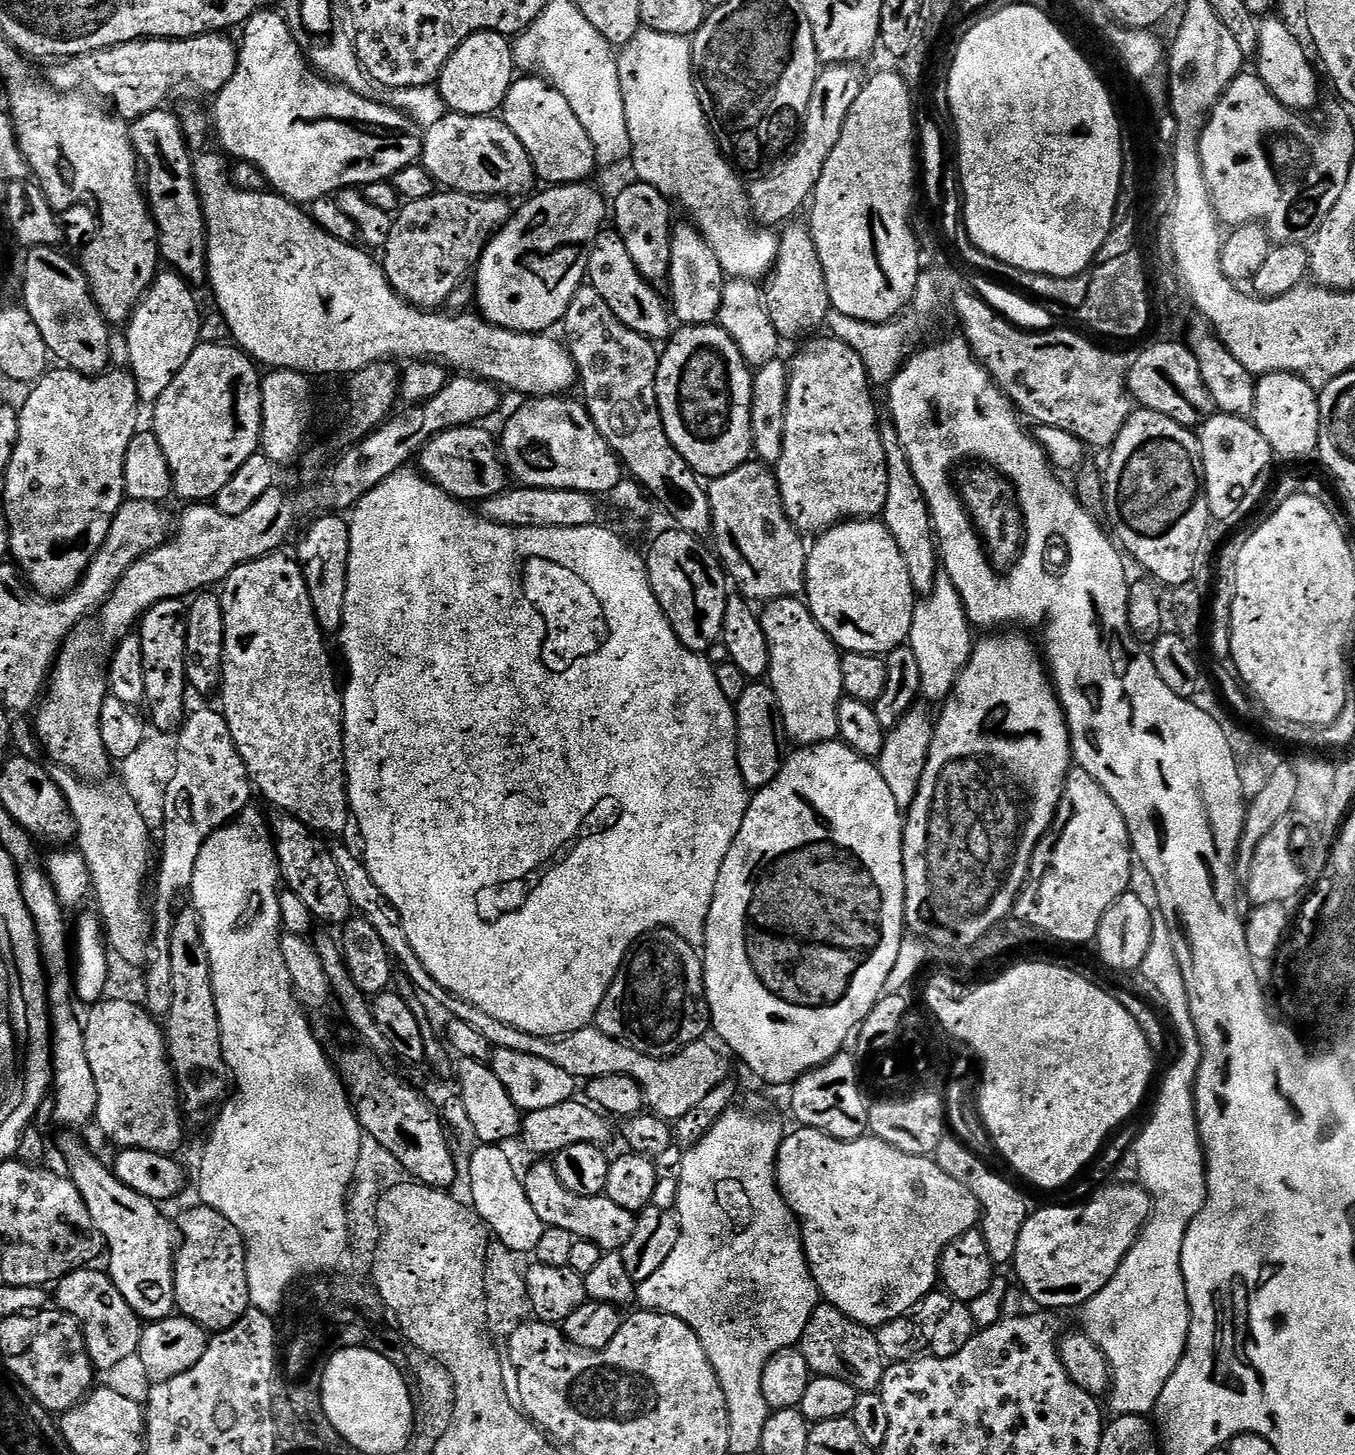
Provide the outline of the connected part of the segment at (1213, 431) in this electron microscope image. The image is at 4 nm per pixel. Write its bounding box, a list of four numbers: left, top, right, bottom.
[1198,414,1274,524]

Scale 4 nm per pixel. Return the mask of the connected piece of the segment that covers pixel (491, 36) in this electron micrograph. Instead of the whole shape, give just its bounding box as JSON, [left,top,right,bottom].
[438,32,518,116]

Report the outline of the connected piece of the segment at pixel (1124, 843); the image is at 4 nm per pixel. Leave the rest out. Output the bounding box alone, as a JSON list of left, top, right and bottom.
[1014,766,1134,944]

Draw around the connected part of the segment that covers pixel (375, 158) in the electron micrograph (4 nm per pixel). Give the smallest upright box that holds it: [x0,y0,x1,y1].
[212,10,425,206]

